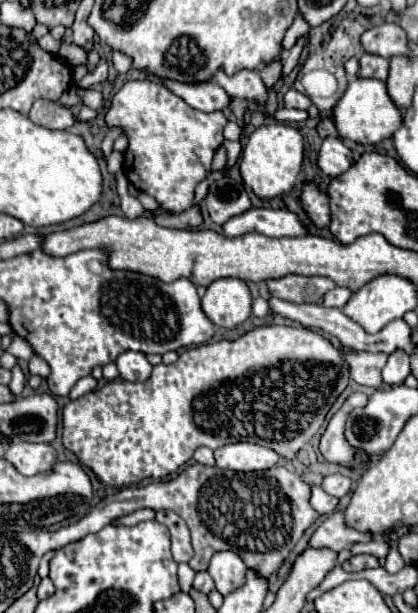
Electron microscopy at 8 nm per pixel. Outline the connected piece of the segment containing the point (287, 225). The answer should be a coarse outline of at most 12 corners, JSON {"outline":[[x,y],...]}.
{"outline":[[250,208],[224,224],[226,236],[248,232],[282,238],[304,236],[288,210]]}

